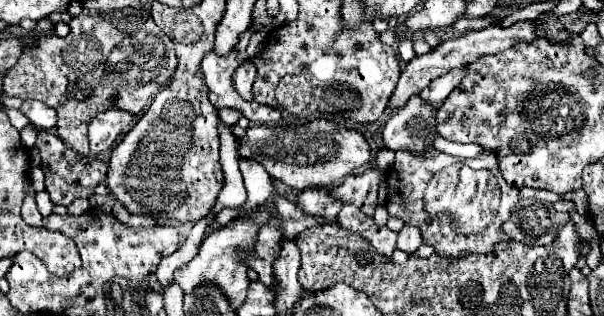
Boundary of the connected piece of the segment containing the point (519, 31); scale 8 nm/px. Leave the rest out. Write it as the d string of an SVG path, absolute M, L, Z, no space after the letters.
M534 20L534 22L516 22L508 28L504 26L488 26L484 30L476 30L476 32L466 32L462 36L456 36L456 38L448 38L444 42L438 44L436 50L424 54L424 56L416 56L414 60L410 60L406 64L406 68L402 70L402 76L400 76L400 82L390 98L390 108L402 108L408 98L412 94L418 94L422 92L422 88L426 88L430 84L430 80L438 78L438 76L444 76L446 72L454 70L454 68L462 68L462 66L468 66L472 64L474 60L478 60L480 56L486 56L486 54L498 54L498 52L506 52L508 48L512 48L516 42L532 42L536 38L540 38L536 34L538 28L544 28L544 22L540 20Z

